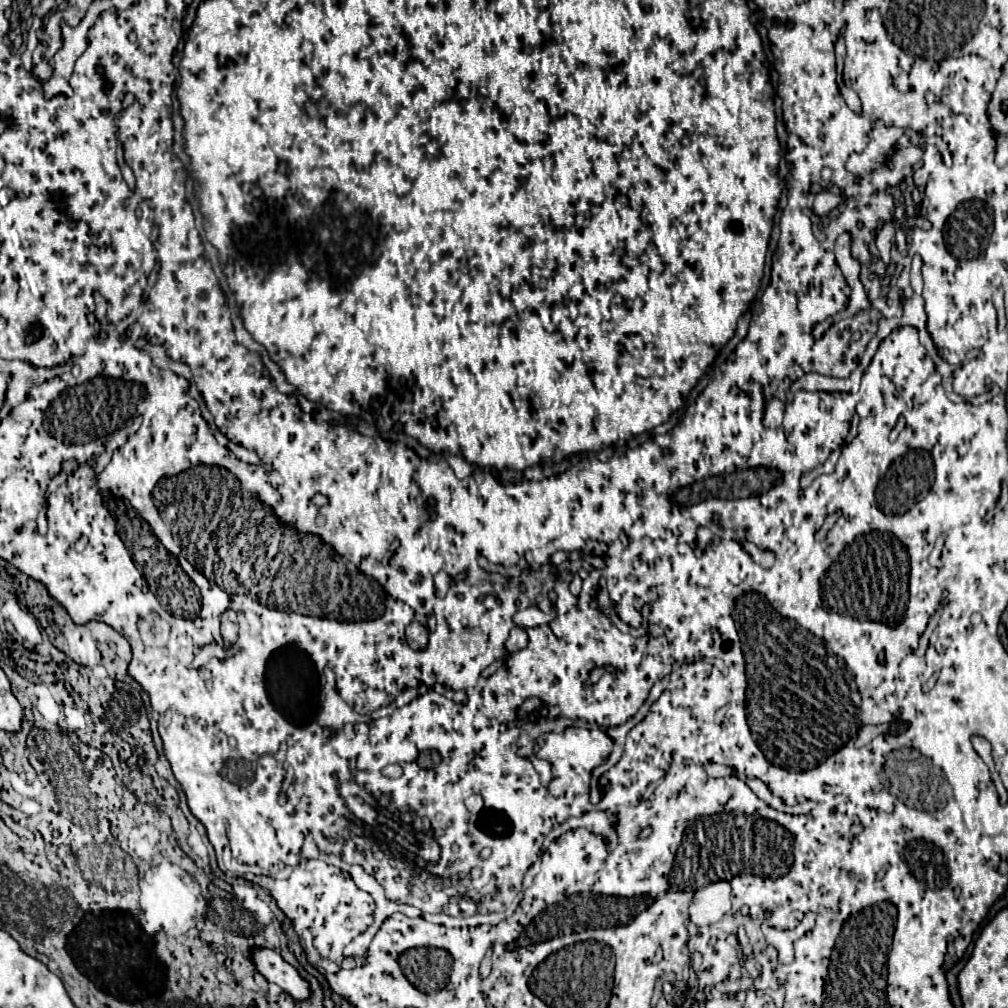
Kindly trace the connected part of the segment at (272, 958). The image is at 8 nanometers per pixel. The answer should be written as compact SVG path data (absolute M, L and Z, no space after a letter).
M257 947L257 951L249 951L253 965L269 983L279 985L283 991L287 991L295 999L307 999L309 997L309 983L293 969L289 963L281 959L281 955L275 949Z

